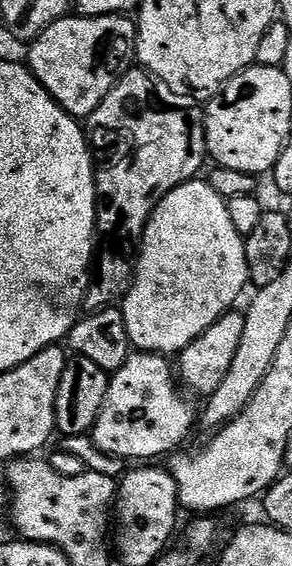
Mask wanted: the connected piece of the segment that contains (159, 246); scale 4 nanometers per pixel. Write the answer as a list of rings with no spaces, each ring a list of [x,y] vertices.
[[[195,179],[168,191],[168,195],[164,195],[152,211],[146,228],[142,230],[142,250],[138,253],[138,265],[136,261],[132,273],[134,286],[128,290],[120,305],[130,343],[135,350],[163,355],[181,353],[225,313],[231,312],[237,306],[234,304],[238,296],[248,289],[250,272],[246,242],[227,215],[226,202],[227,198],[216,195],[209,180]]]

